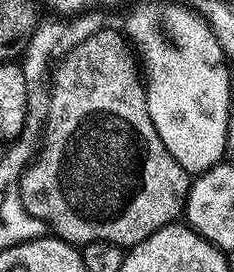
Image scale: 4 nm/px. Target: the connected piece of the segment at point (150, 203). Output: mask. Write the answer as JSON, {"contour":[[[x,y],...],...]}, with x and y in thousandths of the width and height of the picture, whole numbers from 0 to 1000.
{"contour":[[[440,107],[406,118],[355,147],[346,162],[333,162],[325,176],[299,180],[235,235],[214,276],[214,316],[201,324],[209,426],[197,430],[188,493],[171,511],[171,537],[145,581],[103,618],[103,643],[85,654],[85,735],[111,768],[111,783],[128,783],[128,798],[154,798],[162,813],[179,813],[192,838],[235,875],[269,879],[274,890],[312,901],[355,901],[402,886],[470,886],[534,915],[568,908],[607,886],[624,886],[624,871],[641,871],[641,857],[756,816],[774,801],[791,746],[803,739],[808,632],[786,629],[778,607],[761,607],[761,592],[744,592],[744,577],[726,577],[709,533],[692,533],[692,504],[675,504],[675,474],[658,474],[658,445],[641,445],[624,305],[607,287],[585,206],[573,199],[551,147],[509,110],[496,114]]]}

